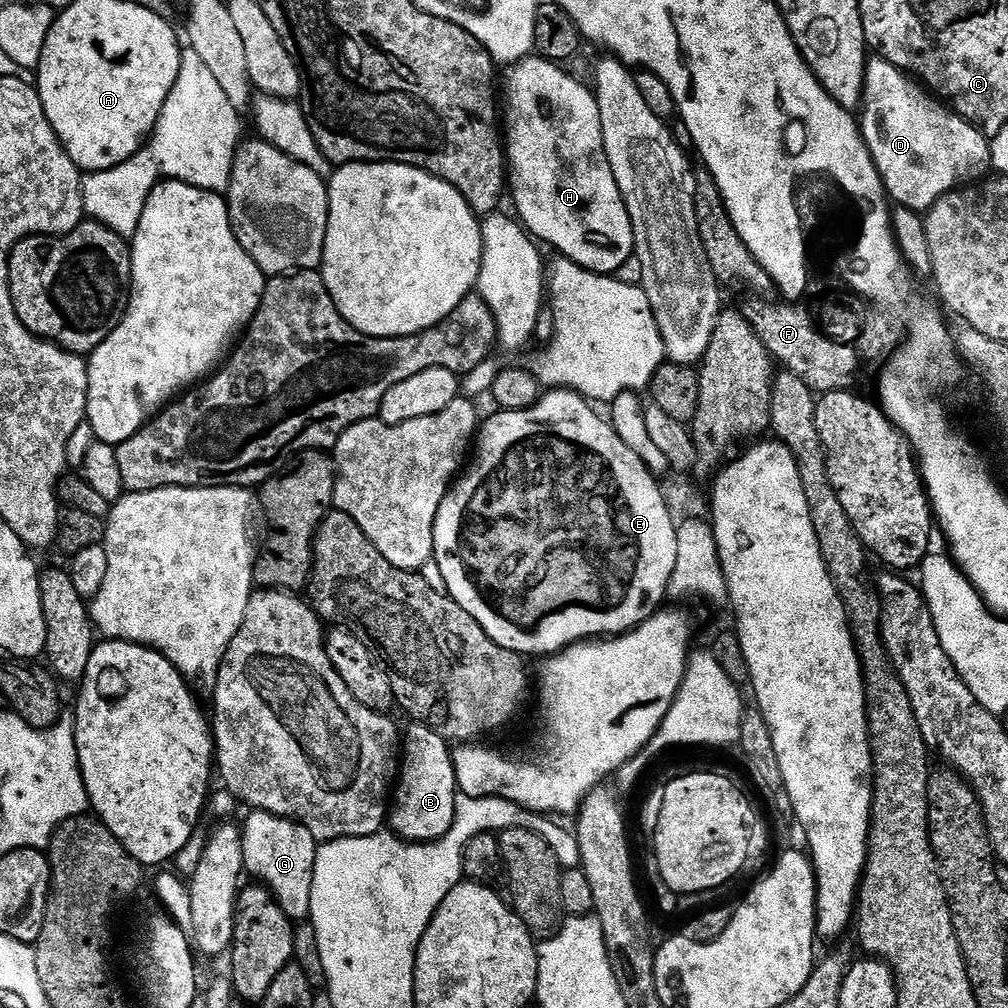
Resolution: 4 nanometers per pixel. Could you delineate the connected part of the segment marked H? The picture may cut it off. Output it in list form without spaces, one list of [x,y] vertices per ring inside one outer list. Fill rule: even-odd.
[[[533,54],[531,56],[525,56],[524,59],[520,60],[517,62],[517,64],[511,65],[507,69],[508,72],[508,77],[505,78],[503,77],[502,80],[502,120],[503,123],[506,125],[506,176],[507,179],[510,181],[510,200],[512,196],[512,200],[514,203],[516,203],[516,209],[514,209],[515,215],[518,217],[519,221],[521,224],[524,225],[525,229],[537,241],[543,242],[545,240],[546,243],[549,244],[550,247],[552,248],[557,248],[556,252],[559,253],[561,256],[565,256],[566,259],[570,259],[574,261],[578,266],[582,266],[586,270],[590,270],[591,272],[603,272],[605,274],[614,274],[618,270],[620,266],[628,258],[630,258],[634,254],[634,230],[632,229],[632,223],[630,222],[630,214],[626,210],[626,206],[622,202],[622,194],[618,190],[618,182],[614,182],[614,170],[610,170],[610,162],[606,158],[606,154],[604,153],[604,139],[602,138],[602,118],[598,114],[598,102],[596,101],[596,94],[595,91],[591,87],[588,88],[584,84],[579,84],[578,81],[575,80],[574,77],[571,76],[570,73],[568,72],[563,72],[561,65],[559,63],[553,62],[551,60],[546,60],[544,59],[543,56],[539,54]]]

